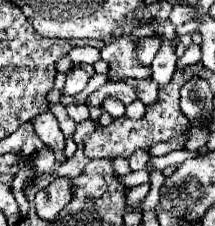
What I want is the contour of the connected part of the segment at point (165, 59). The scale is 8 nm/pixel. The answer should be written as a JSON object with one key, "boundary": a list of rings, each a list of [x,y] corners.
{"boundary":[[[161,36],[161,40],[163,40],[163,46],[161,46],[161,50],[157,52],[157,56],[155,56],[153,64],[151,64],[151,70],[153,70],[151,78],[157,82],[159,90],[163,90],[171,82],[171,76],[173,76],[175,64],[177,64],[175,46],[163,36]]]}

